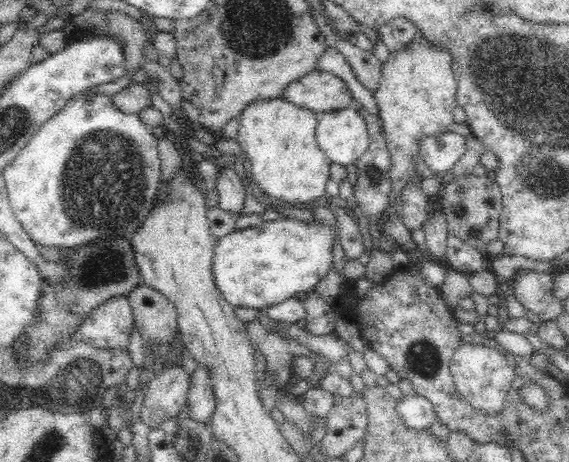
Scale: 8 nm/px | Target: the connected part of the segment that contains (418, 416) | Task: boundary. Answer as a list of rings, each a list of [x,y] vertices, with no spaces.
[[[403,395],[396,402],[396,412],[399,414],[405,427],[415,431],[428,430],[436,419],[433,404],[420,395]]]

